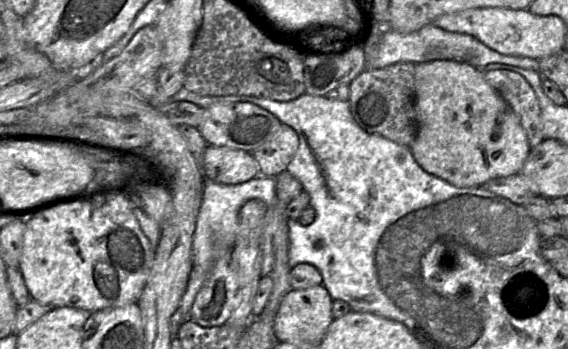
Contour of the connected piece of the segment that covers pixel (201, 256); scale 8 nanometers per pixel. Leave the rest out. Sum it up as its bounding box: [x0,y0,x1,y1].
[192,168,277,271]

